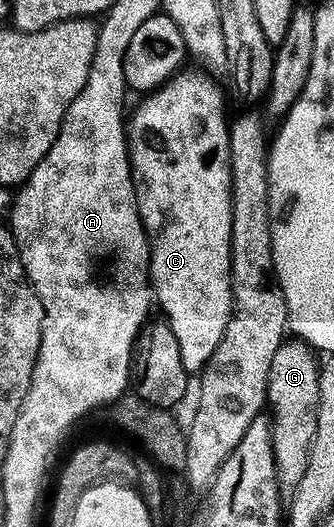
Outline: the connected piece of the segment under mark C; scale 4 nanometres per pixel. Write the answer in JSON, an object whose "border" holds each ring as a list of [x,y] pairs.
{"border":[[[188,68],[180,69],[178,72],[171,75],[158,90],[150,91],[146,95],[147,98],[135,110],[135,115],[130,115],[129,125],[127,127],[127,149],[131,156],[131,181],[135,183],[135,199],[137,200],[137,208],[139,209],[139,218],[143,222],[143,228],[147,231],[151,241],[151,269],[149,271],[149,281],[153,291],[154,301],[157,306],[160,306],[162,317],[167,319],[167,322],[173,328],[173,336],[177,336],[177,344],[181,344],[181,364],[185,364],[188,375],[195,376],[202,371],[203,367],[207,365],[207,361],[213,356],[213,352],[217,348],[217,344],[221,344],[223,333],[227,327],[227,322],[231,318],[231,214],[233,207],[233,191],[231,188],[231,126],[229,125],[229,118],[227,120],[227,102],[223,99],[223,90],[214,82],[210,73],[199,70],[187,70]]]}

